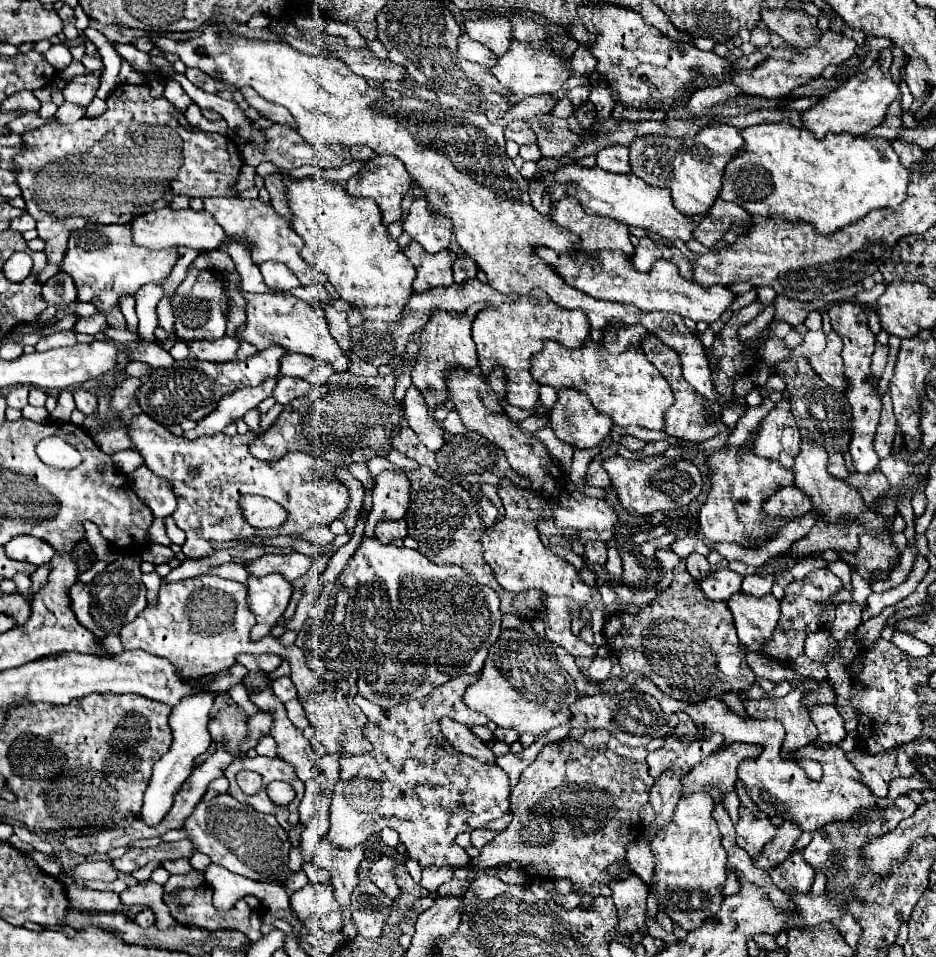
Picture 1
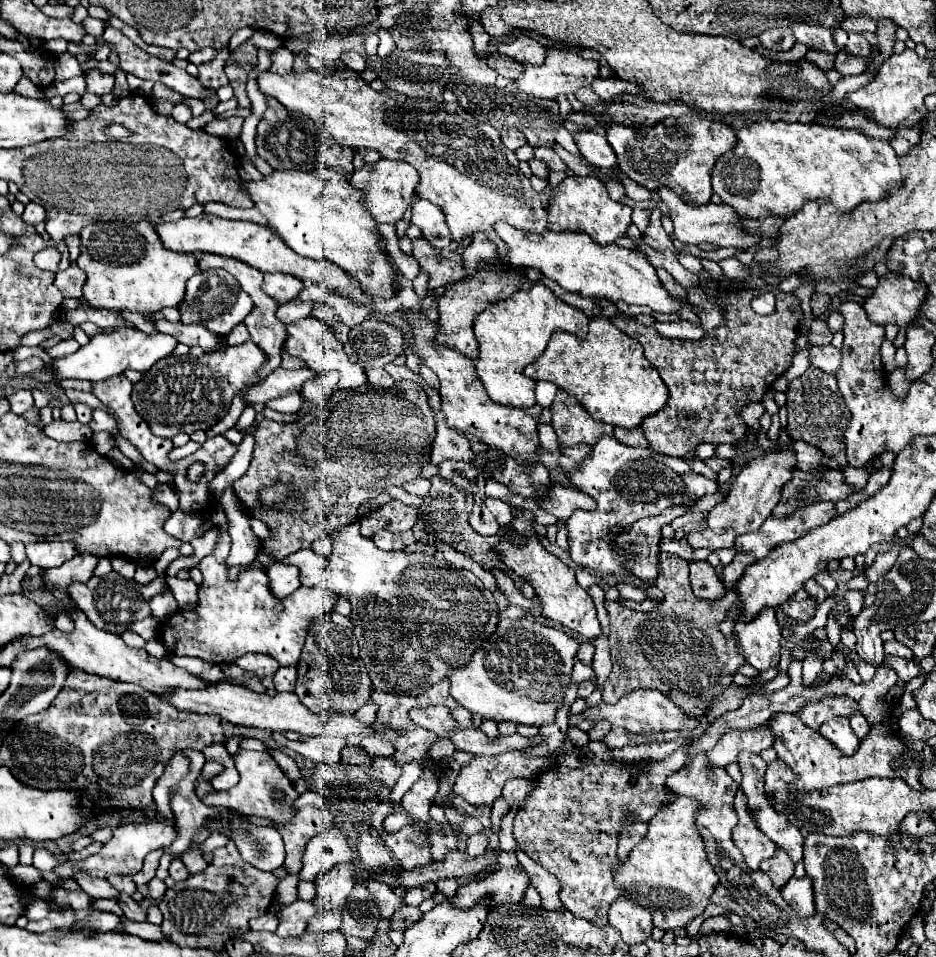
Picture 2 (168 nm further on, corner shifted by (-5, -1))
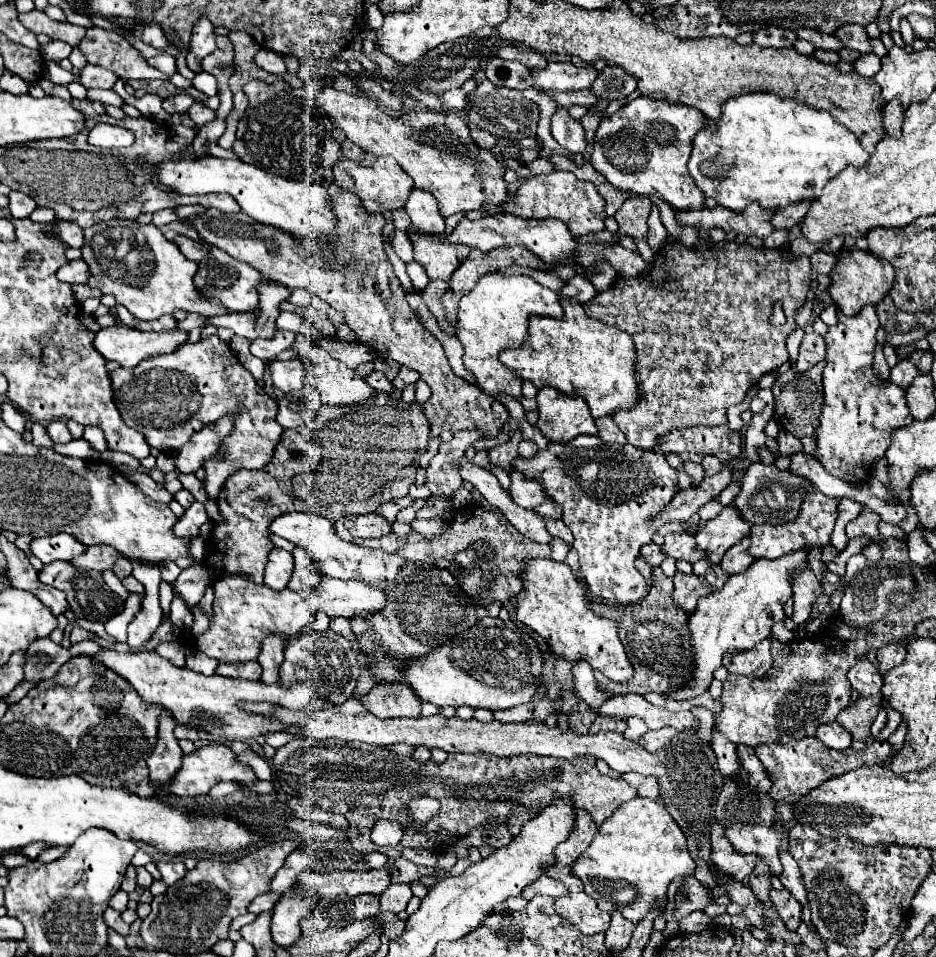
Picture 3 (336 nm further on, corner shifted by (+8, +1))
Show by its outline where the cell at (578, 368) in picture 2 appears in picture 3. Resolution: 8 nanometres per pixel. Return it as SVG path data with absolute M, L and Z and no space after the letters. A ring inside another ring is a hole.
M559 297L559 303L561 303L565 315L561 319L531 315L525 343L519 349L501 351L499 353L501 363L507 365L509 369L515 369L521 375L521 379L531 381L537 389L549 385L549 387L555 387L557 391L567 393L567 395L577 393L577 395L585 397L593 419L603 417L603 415L611 415L611 411L615 411L615 409L633 407L635 399L637 399L637 381L633 379L633 373L635 373L633 361L635 361L637 353L635 353L631 335L621 331L619 327L609 327L601 321L587 317L581 303L577 303L571 297Z

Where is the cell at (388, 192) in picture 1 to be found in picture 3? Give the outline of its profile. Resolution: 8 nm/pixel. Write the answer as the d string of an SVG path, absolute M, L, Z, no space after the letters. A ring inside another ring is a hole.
M365 153L361 161L351 161L351 159L341 159L333 167L335 175L335 185L355 193L361 201L363 207L369 213L385 213L393 209L401 209L407 203L407 197L413 189L413 181L407 177L407 173L399 167L399 163L391 157L373 157Z

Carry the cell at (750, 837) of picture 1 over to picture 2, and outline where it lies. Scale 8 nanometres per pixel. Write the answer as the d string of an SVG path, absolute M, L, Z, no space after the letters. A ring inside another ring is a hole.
M741 789L736 793L734 809L738 816L738 823L736 829L732 831L732 841L736 841L736 847L742 851L748 867L758 869L760 861L770 859L774 855L776 845L756 827Z

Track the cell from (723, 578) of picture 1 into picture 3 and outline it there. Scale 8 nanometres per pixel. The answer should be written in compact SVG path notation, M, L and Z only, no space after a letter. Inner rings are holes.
M743 539L741 543L737 543L735 547L731 547L727 551L727 555L723 557L723 561L719 565L727 573L739 573L739 571L745 571L753 561L755 561L755 557L749 555L749 539Z

